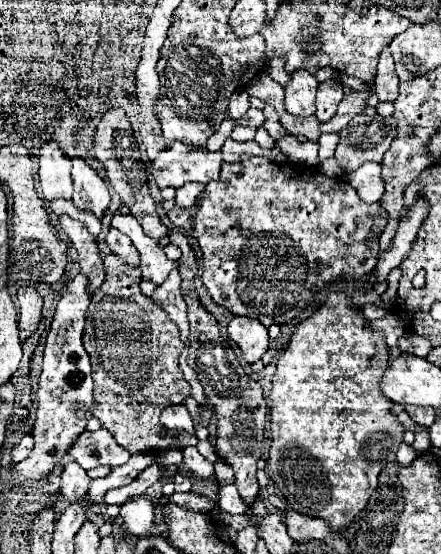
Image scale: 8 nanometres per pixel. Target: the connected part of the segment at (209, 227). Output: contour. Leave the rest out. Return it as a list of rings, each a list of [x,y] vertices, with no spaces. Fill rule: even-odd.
[[[262,156],[232,164],[222,162],[220,180],[208,182],[192,208],[174,206],[166,214],[184,236],[198,242],[204,264],[202,282],[214,302],[228,308],[234,316],[256,318],[264,326],[290,322],[336,278],[368,276],[376,266],[378,236],[388,222],[388,212],[380,204],[362,202],[346,180],[328,178],[318,168],[276,164]]]

